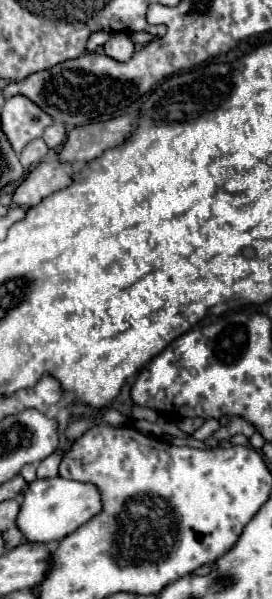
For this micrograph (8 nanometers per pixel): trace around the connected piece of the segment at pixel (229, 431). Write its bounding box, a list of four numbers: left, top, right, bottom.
[220,417,254,439]

